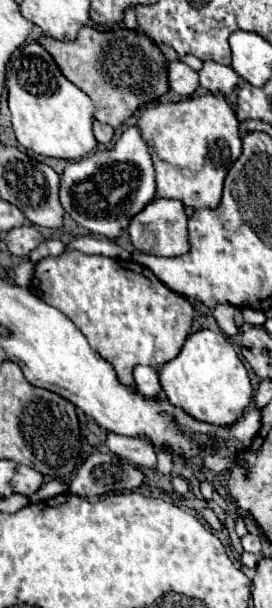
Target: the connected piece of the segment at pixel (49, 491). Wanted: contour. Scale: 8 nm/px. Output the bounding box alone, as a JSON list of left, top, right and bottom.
[29,481,67,503]

